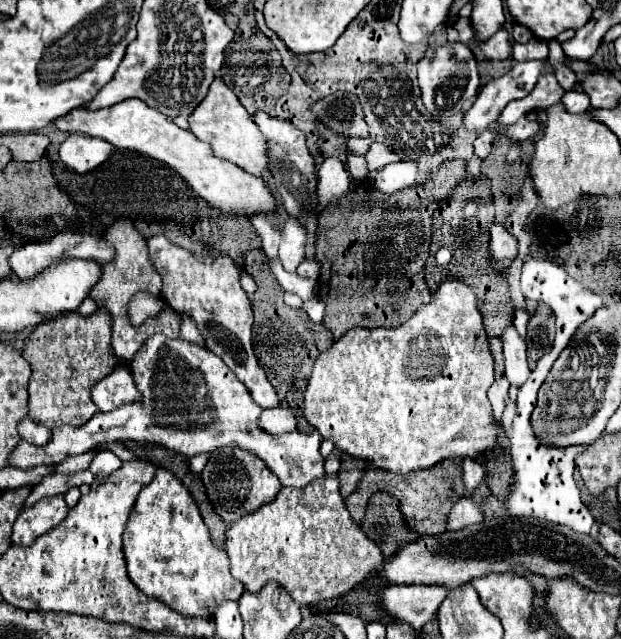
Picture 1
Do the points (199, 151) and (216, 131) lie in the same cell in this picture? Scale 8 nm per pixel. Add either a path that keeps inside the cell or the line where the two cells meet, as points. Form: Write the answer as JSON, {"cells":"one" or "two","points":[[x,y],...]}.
{"cells":"two","points":[[189,130],[193,136],[209,144],[215,156],[233,162],[233,164],[237,164],[237,166],[255,176],[265,177]]}

